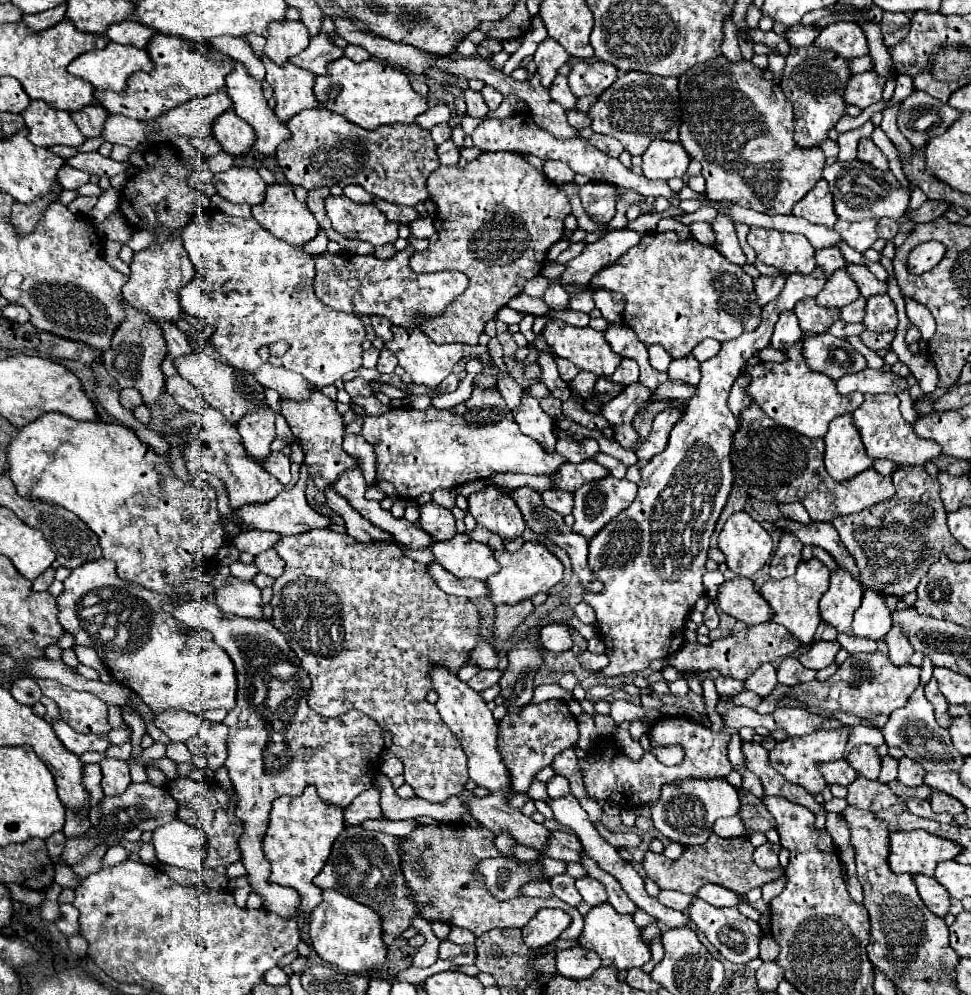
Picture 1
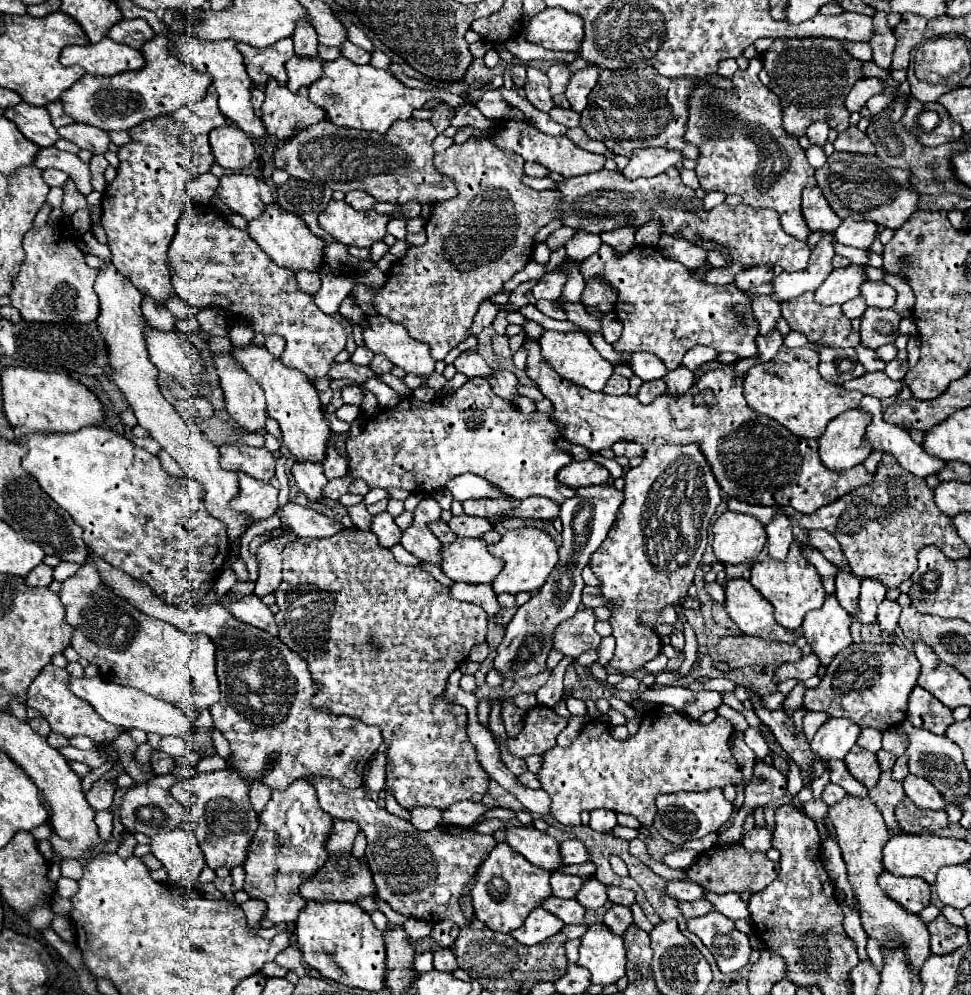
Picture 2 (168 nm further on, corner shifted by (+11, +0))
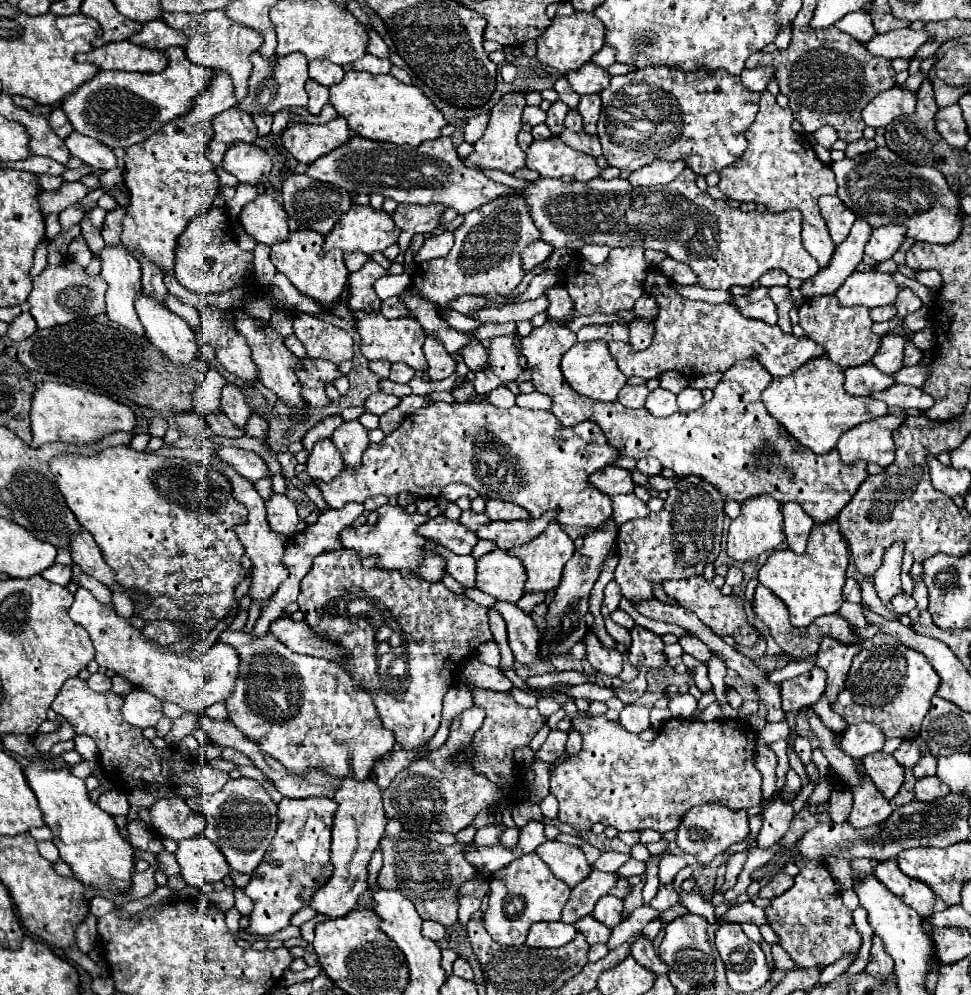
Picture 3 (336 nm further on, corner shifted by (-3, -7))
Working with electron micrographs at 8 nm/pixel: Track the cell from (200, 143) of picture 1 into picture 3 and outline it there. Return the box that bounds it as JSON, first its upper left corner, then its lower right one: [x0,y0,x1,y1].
[206,140,228,166]

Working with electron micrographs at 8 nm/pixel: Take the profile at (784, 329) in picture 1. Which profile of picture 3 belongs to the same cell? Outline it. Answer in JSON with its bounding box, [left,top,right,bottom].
[734,296,778,324]

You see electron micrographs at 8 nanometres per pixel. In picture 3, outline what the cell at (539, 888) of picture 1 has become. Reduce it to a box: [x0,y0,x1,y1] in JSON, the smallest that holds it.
[574,916,612,944]

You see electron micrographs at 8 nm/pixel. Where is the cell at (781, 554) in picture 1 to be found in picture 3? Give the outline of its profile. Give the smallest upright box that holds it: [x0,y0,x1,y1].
[782,502,814,554]

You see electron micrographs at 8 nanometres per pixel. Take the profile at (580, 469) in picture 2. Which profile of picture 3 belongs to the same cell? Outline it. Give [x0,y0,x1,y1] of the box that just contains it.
[590,466,634,496]

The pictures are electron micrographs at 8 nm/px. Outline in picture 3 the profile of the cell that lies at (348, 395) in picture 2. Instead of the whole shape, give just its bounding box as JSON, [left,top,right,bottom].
[366,392,400,416]

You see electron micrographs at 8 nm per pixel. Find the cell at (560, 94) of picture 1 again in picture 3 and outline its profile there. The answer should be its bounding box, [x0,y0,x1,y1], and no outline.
[566,64,610,94]

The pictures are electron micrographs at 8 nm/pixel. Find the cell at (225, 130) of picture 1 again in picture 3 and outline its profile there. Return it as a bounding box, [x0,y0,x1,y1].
[222,142,272,184]

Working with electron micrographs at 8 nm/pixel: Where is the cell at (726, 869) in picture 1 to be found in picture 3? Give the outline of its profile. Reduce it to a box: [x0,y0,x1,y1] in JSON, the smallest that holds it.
[758,872,794,898]

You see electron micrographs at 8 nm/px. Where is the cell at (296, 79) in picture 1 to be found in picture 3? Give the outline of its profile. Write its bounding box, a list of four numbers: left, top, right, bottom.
[282,116,350,164]

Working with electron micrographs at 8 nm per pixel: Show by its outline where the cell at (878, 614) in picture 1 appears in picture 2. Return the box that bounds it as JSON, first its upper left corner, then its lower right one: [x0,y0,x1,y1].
[850,579,886,625]

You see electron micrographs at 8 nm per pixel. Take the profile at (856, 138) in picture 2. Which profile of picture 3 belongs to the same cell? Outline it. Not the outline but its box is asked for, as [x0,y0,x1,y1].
[844,138,876,158]

